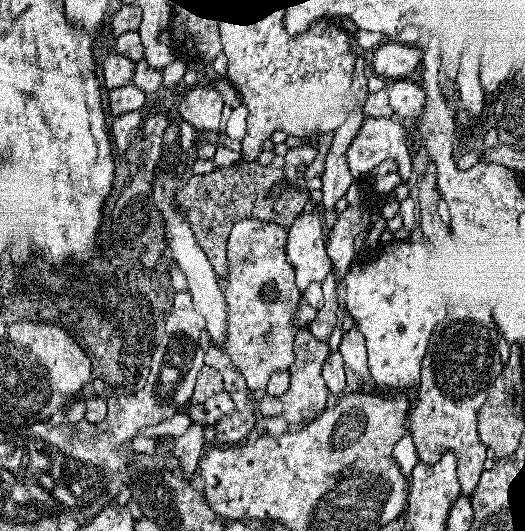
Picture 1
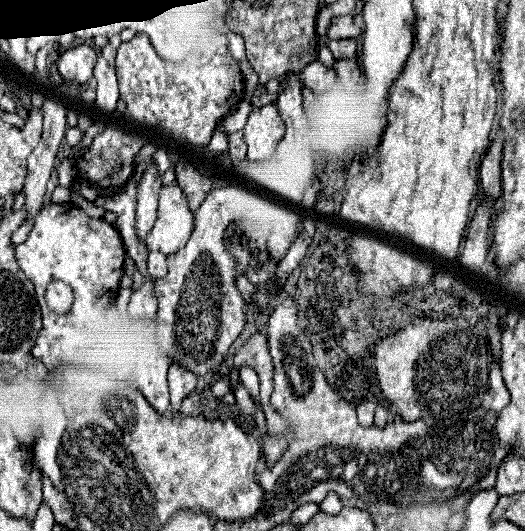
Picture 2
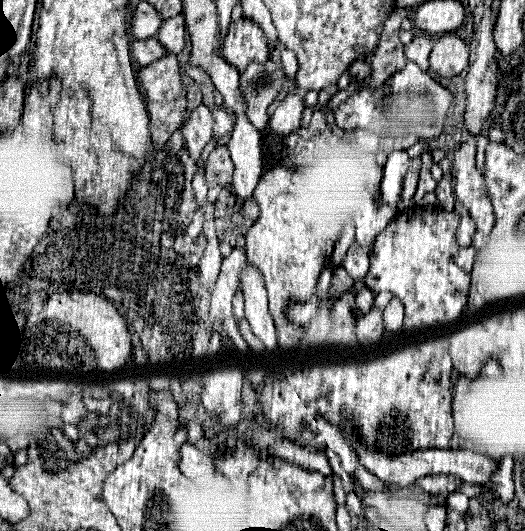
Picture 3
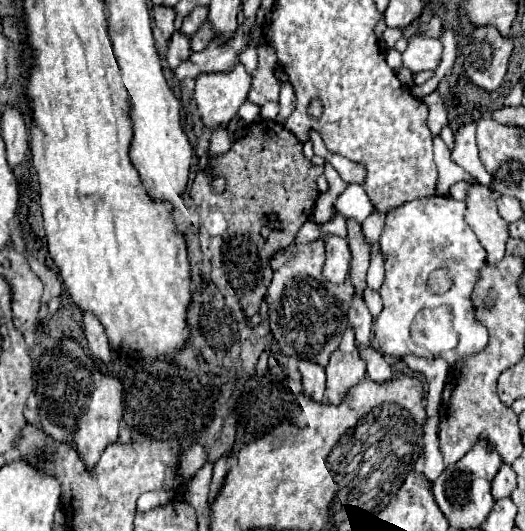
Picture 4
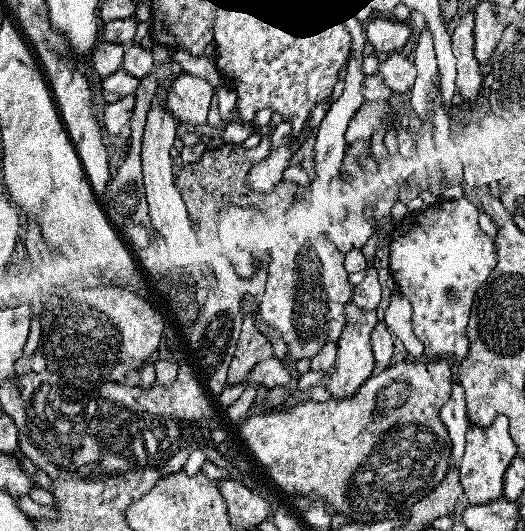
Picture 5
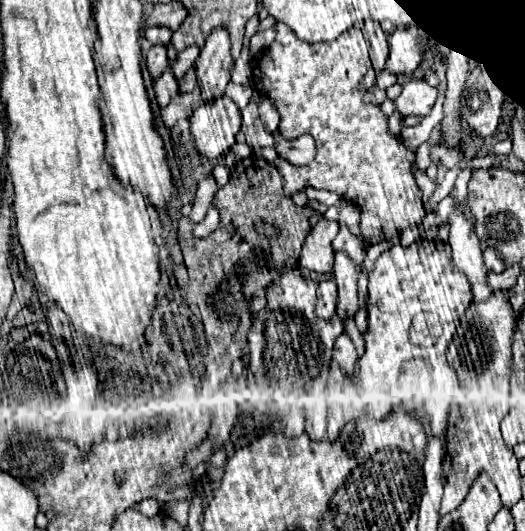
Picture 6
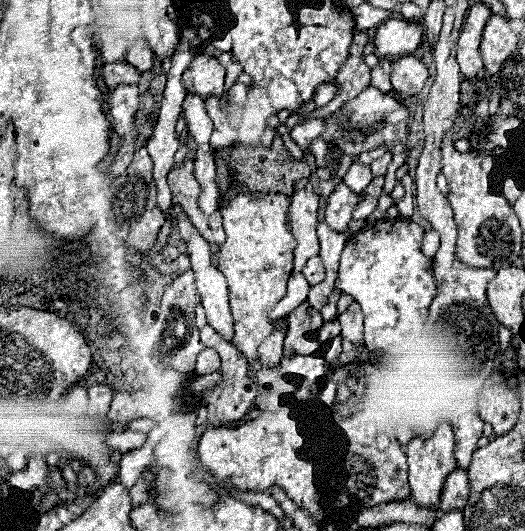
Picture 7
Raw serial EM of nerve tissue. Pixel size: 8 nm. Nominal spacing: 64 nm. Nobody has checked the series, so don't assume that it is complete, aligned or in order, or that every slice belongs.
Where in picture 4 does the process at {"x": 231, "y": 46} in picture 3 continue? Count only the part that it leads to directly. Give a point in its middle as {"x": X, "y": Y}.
{"x": 218, "y": 96}

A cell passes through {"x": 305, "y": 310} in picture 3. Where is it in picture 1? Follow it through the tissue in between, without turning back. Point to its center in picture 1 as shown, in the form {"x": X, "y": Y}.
{"x": 306, "y": 315}

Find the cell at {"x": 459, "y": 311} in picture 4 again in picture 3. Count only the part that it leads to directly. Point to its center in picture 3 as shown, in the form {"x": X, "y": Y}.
{"x": 416, "y": 258}

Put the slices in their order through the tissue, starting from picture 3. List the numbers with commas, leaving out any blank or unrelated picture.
3, 7, 1, 5, 2, 6, 4

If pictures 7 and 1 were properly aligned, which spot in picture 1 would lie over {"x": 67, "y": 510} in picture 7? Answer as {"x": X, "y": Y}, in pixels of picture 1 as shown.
{"x": 64, "y": 517}

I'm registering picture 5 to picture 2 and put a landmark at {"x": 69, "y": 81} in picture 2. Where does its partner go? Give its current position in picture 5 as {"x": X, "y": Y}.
{"x": 394, "y": 53}

